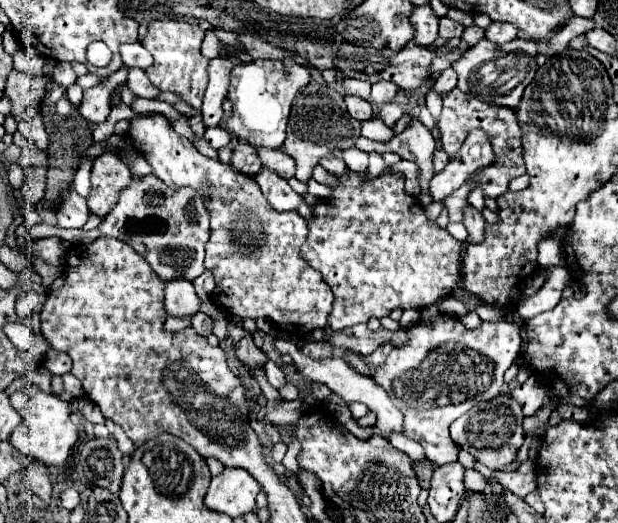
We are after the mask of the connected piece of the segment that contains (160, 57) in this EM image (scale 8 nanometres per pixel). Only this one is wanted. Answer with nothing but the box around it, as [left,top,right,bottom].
[142,19,208,109]

